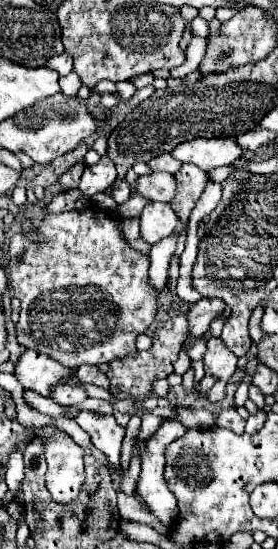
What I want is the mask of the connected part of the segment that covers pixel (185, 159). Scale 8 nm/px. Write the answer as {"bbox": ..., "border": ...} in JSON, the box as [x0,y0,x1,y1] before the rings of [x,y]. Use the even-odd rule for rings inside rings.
{"bbox":[171,137,243,171],"border":[[[233,137],[227,139],[193,139],[181,143],[171,151],[181,163],[193,163],[203,171],[211,171],[221,165],[231,165],[235,159],[243,157],[243,149],[237,147]]]}

